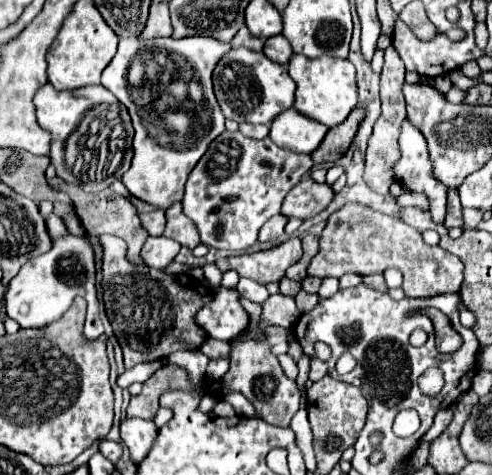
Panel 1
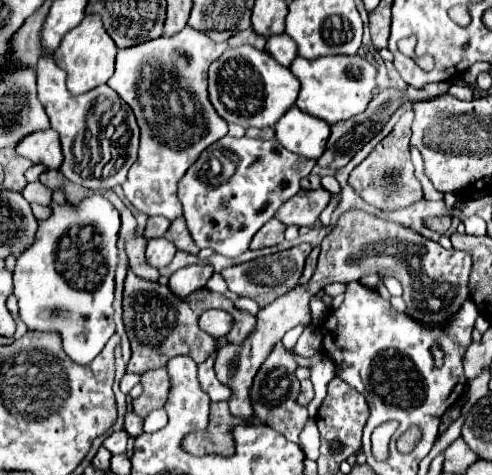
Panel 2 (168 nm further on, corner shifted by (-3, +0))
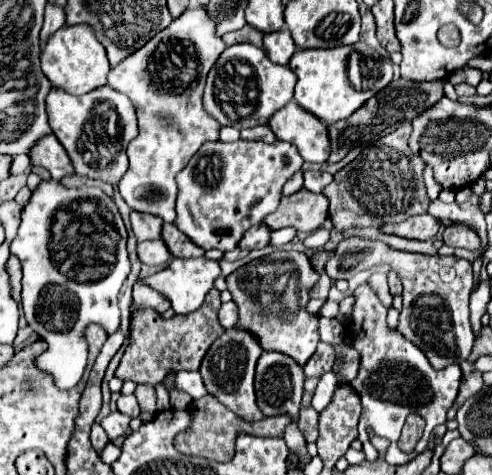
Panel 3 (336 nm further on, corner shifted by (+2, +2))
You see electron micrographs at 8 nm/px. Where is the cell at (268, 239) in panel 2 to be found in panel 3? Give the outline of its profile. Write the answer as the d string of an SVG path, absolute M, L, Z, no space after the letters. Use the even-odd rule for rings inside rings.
M254 225L252 229L248 229L244 233L244 237L240 239L240 249L262 249L266 245L270 245L270 235L272 235L272 229L268 225Z

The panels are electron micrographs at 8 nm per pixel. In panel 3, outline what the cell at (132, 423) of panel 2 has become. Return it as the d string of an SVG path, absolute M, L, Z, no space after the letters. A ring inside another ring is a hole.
M128 395L128 397L120 397L118 399L118 411L128 415L128 417L138 417L140 415L140 407L138 407L138 401L134 395Z

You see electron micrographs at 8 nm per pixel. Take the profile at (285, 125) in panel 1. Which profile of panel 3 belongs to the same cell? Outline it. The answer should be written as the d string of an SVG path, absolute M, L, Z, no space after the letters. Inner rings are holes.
M294 101L274 113L268 125L278 139L296 145L304 161L324 163L328 159L330 145L324 123Z

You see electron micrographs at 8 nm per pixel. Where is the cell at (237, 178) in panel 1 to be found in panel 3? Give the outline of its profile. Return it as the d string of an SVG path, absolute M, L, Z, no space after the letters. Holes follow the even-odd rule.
M206 141L176 177L176 225L202 249L232 251L242 235L274 213L282 199L284 183L300 171L304 159L296 145L286 141Z

